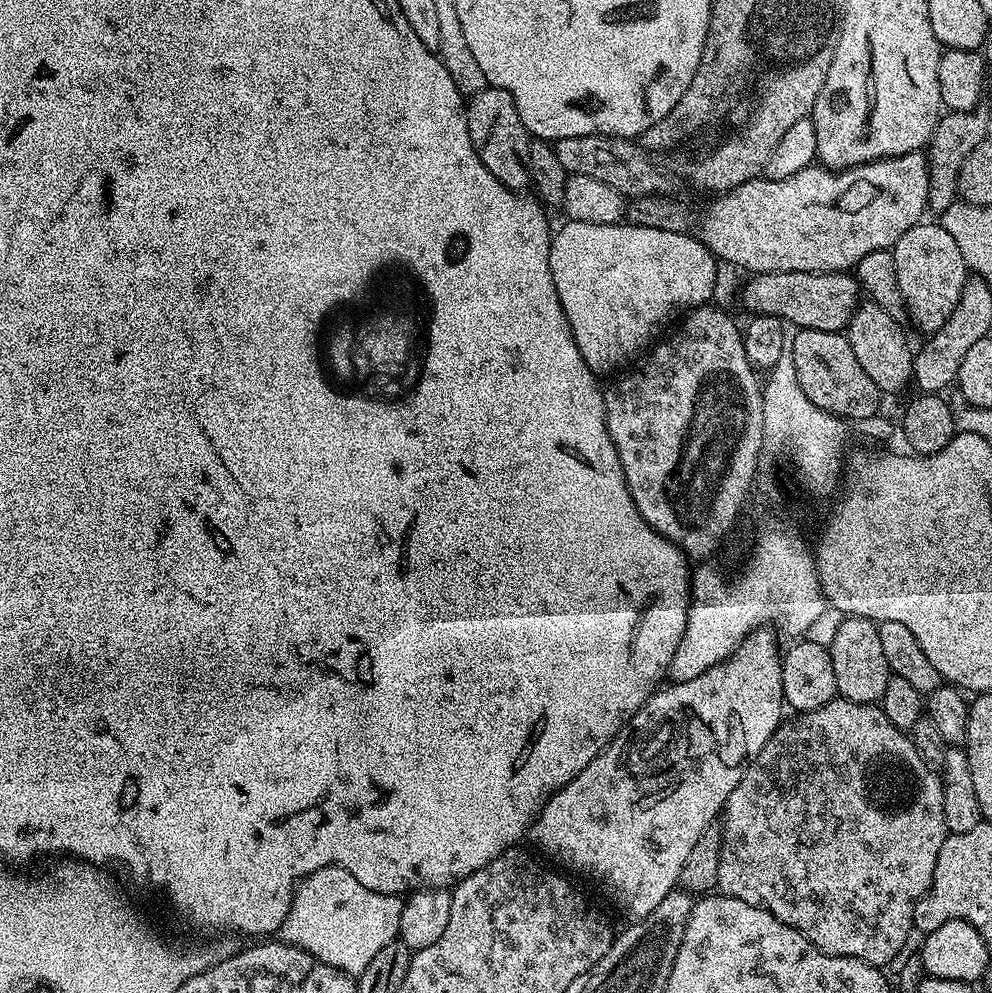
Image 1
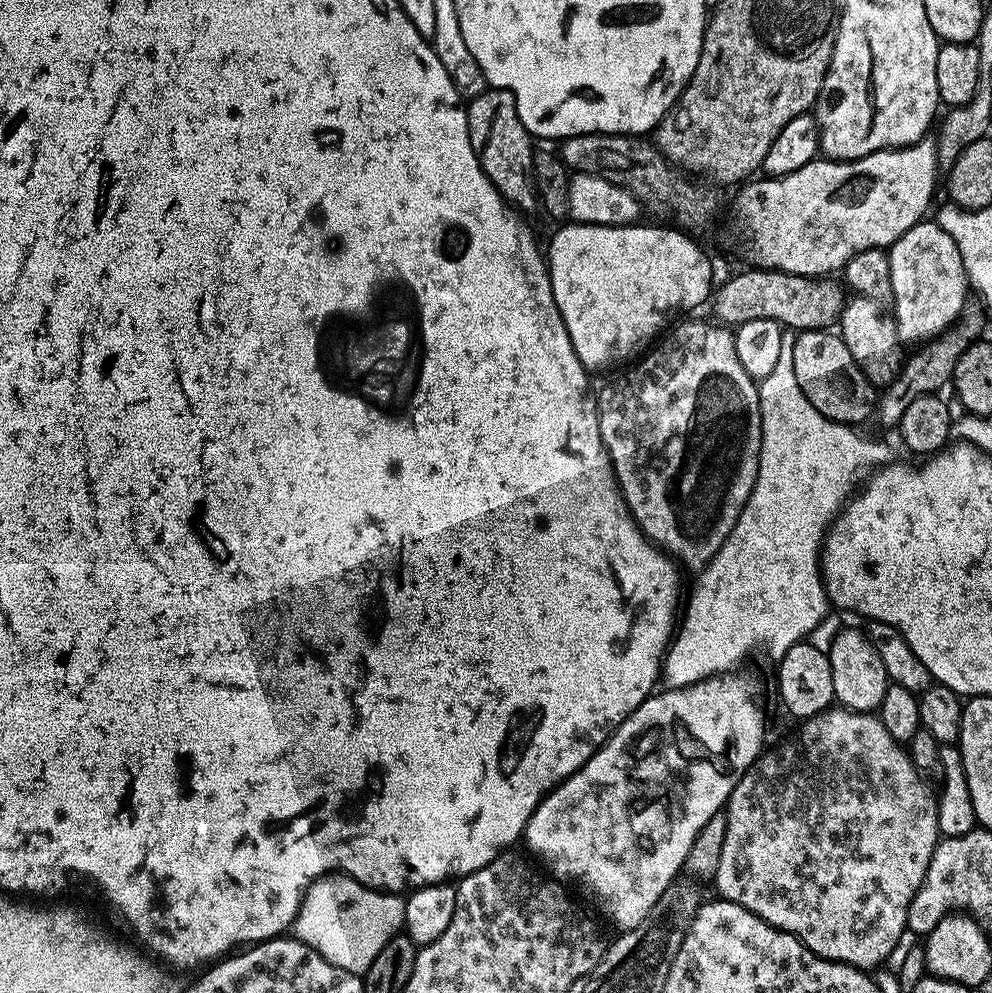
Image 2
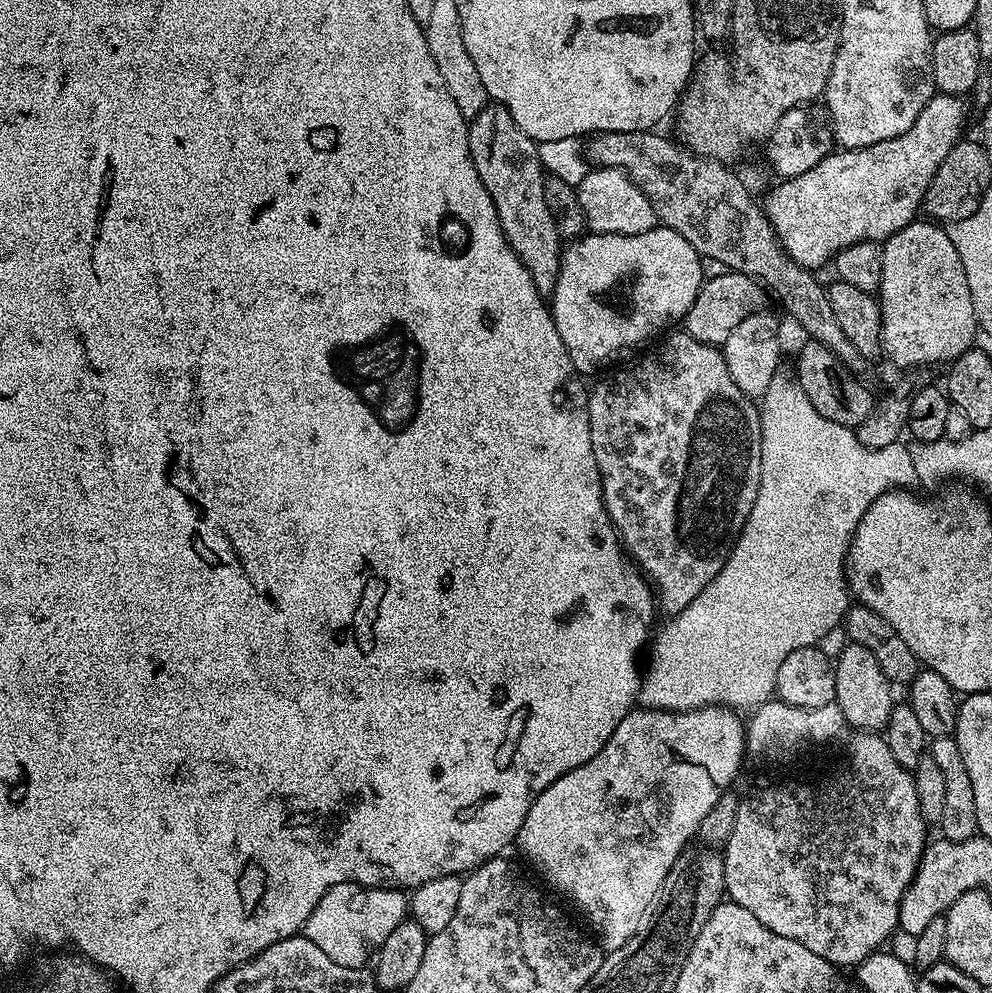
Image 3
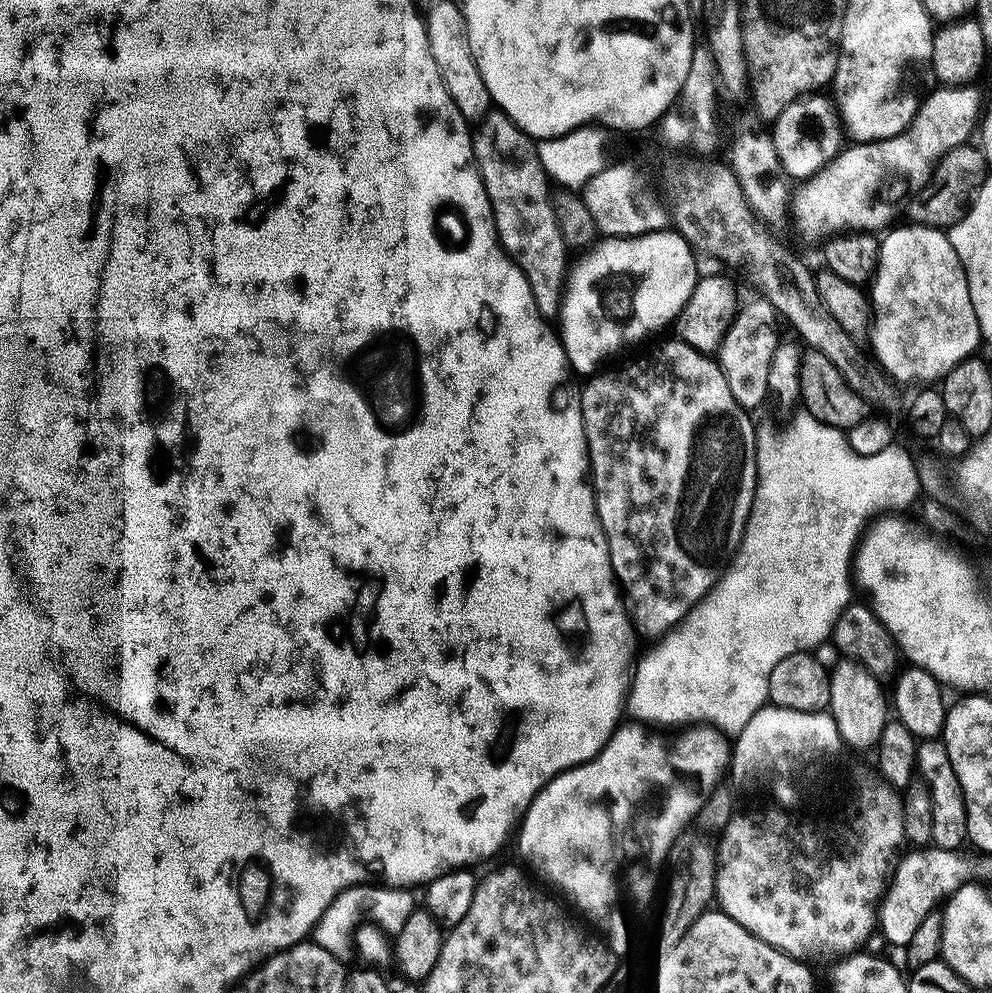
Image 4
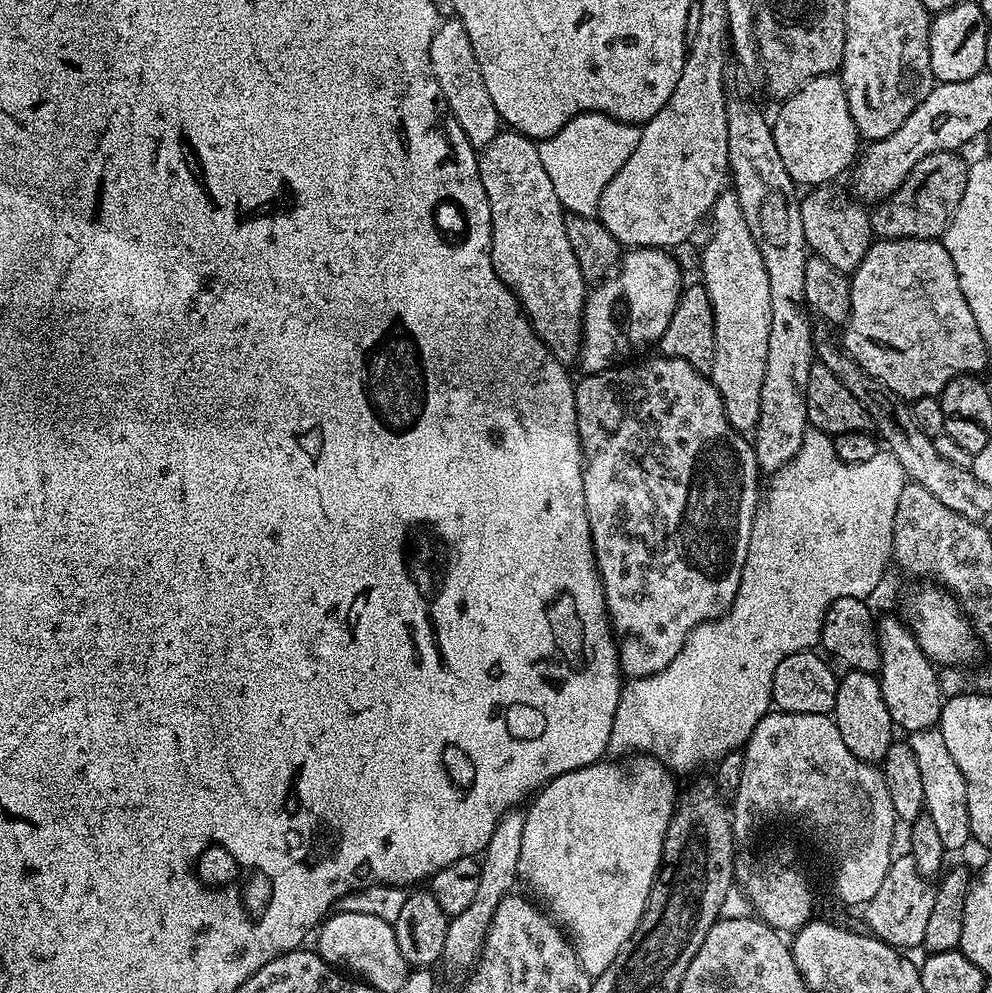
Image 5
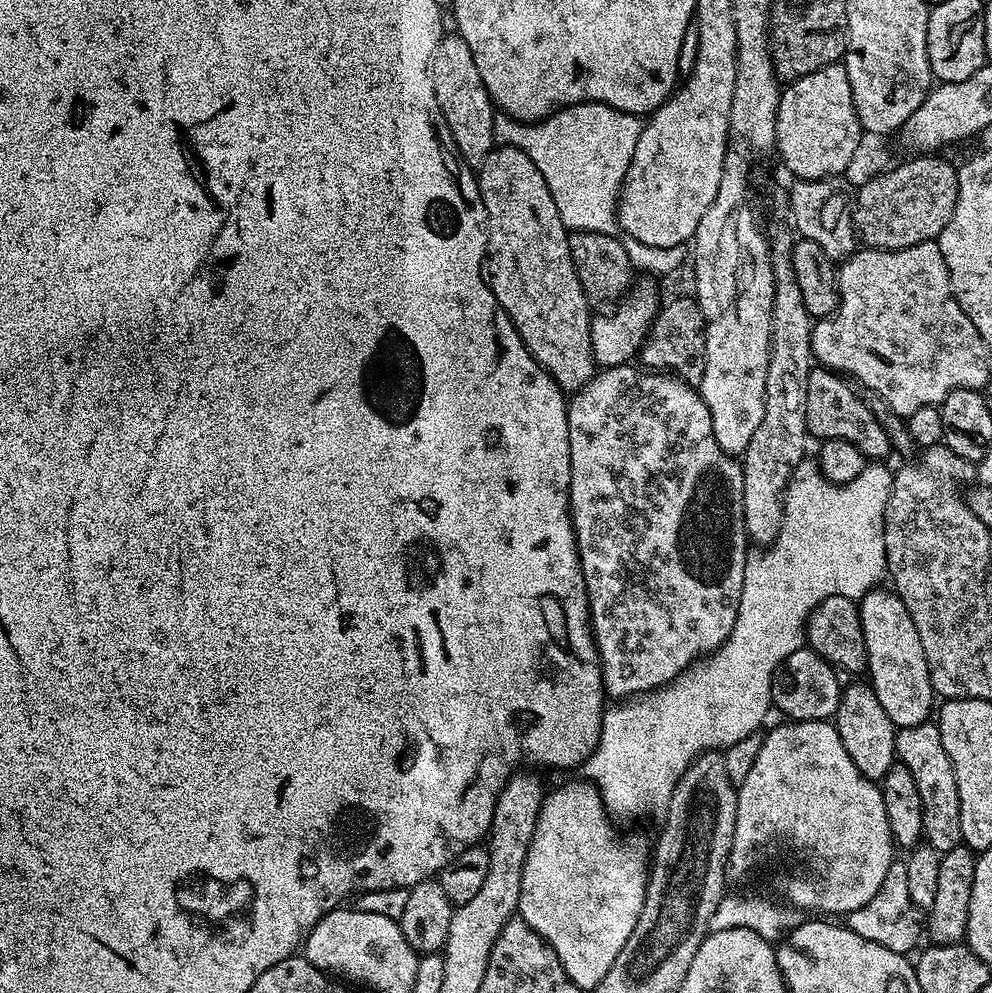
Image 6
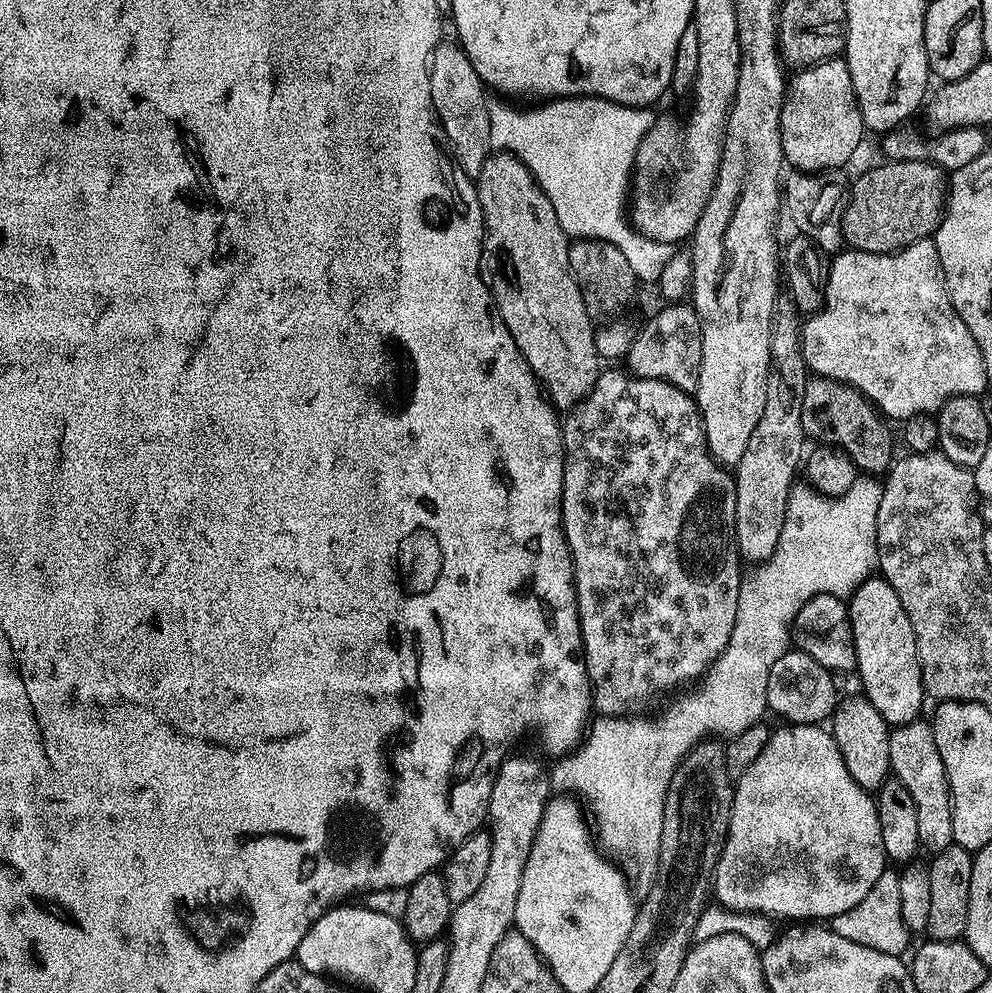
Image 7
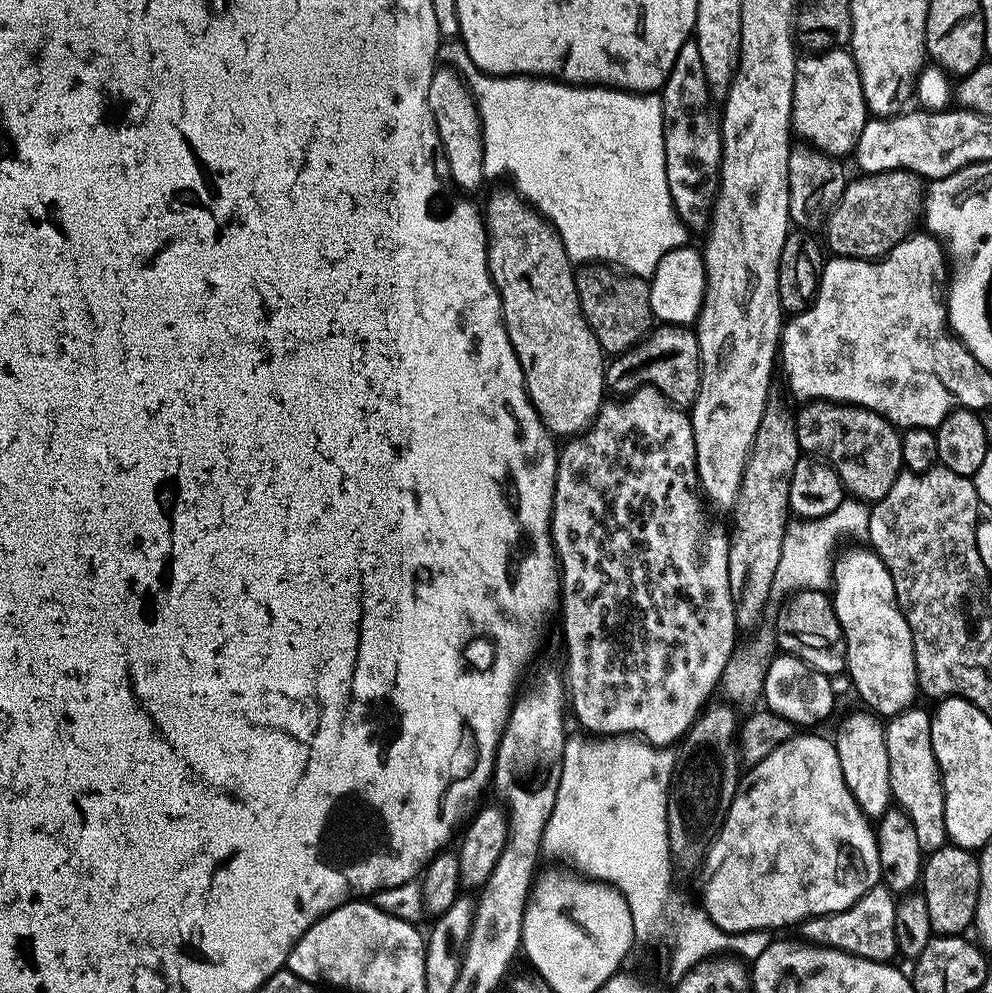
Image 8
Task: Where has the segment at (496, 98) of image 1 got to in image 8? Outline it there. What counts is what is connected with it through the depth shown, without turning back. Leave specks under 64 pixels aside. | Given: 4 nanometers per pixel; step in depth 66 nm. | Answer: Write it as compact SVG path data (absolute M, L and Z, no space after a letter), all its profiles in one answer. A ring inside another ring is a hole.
M508 188L498 189L482 204L484 227L488 229L488 272L500 295L506 334L522 366L528 397L553 437L571 438L591 424L606 399L606 353L582 314L574 264L566 254L562 238L519 192Z

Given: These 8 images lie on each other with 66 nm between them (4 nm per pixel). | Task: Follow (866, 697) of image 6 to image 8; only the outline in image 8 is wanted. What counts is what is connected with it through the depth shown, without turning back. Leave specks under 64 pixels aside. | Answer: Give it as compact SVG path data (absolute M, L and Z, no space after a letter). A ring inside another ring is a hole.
M868 710L852 712L836 728L834 743L838 762L842 762L842 778L854 794L854 802L869 818L879 818L893 803L890 790L890 758L886 754L886 734L881 717Z

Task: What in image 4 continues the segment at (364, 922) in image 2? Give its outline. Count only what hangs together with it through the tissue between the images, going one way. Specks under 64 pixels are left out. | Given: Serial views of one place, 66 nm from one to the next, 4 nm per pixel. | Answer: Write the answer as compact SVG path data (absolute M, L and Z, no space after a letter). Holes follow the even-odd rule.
M357 884L355 888L347 888L330 902L328 909L317 921L314 929L315 943L322 945L328 952L344 954L350 948L350 935L359 922L371 921L385 933L398 933L406 924L406 918L417 909L418 904L412 895L407 888L389 888L374 884Z

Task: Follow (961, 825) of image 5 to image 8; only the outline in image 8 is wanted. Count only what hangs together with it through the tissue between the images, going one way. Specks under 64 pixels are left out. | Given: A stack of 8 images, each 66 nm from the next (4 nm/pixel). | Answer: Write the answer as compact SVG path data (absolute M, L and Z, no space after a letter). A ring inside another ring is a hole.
M913 706L899 712L884 724L886 754L890 758L890 790L893 801L914 822L921 853L927 854L949 843L946 830L946 798L940 777L938 758L934 758L934 742L930 742L932 717L929 709Z

